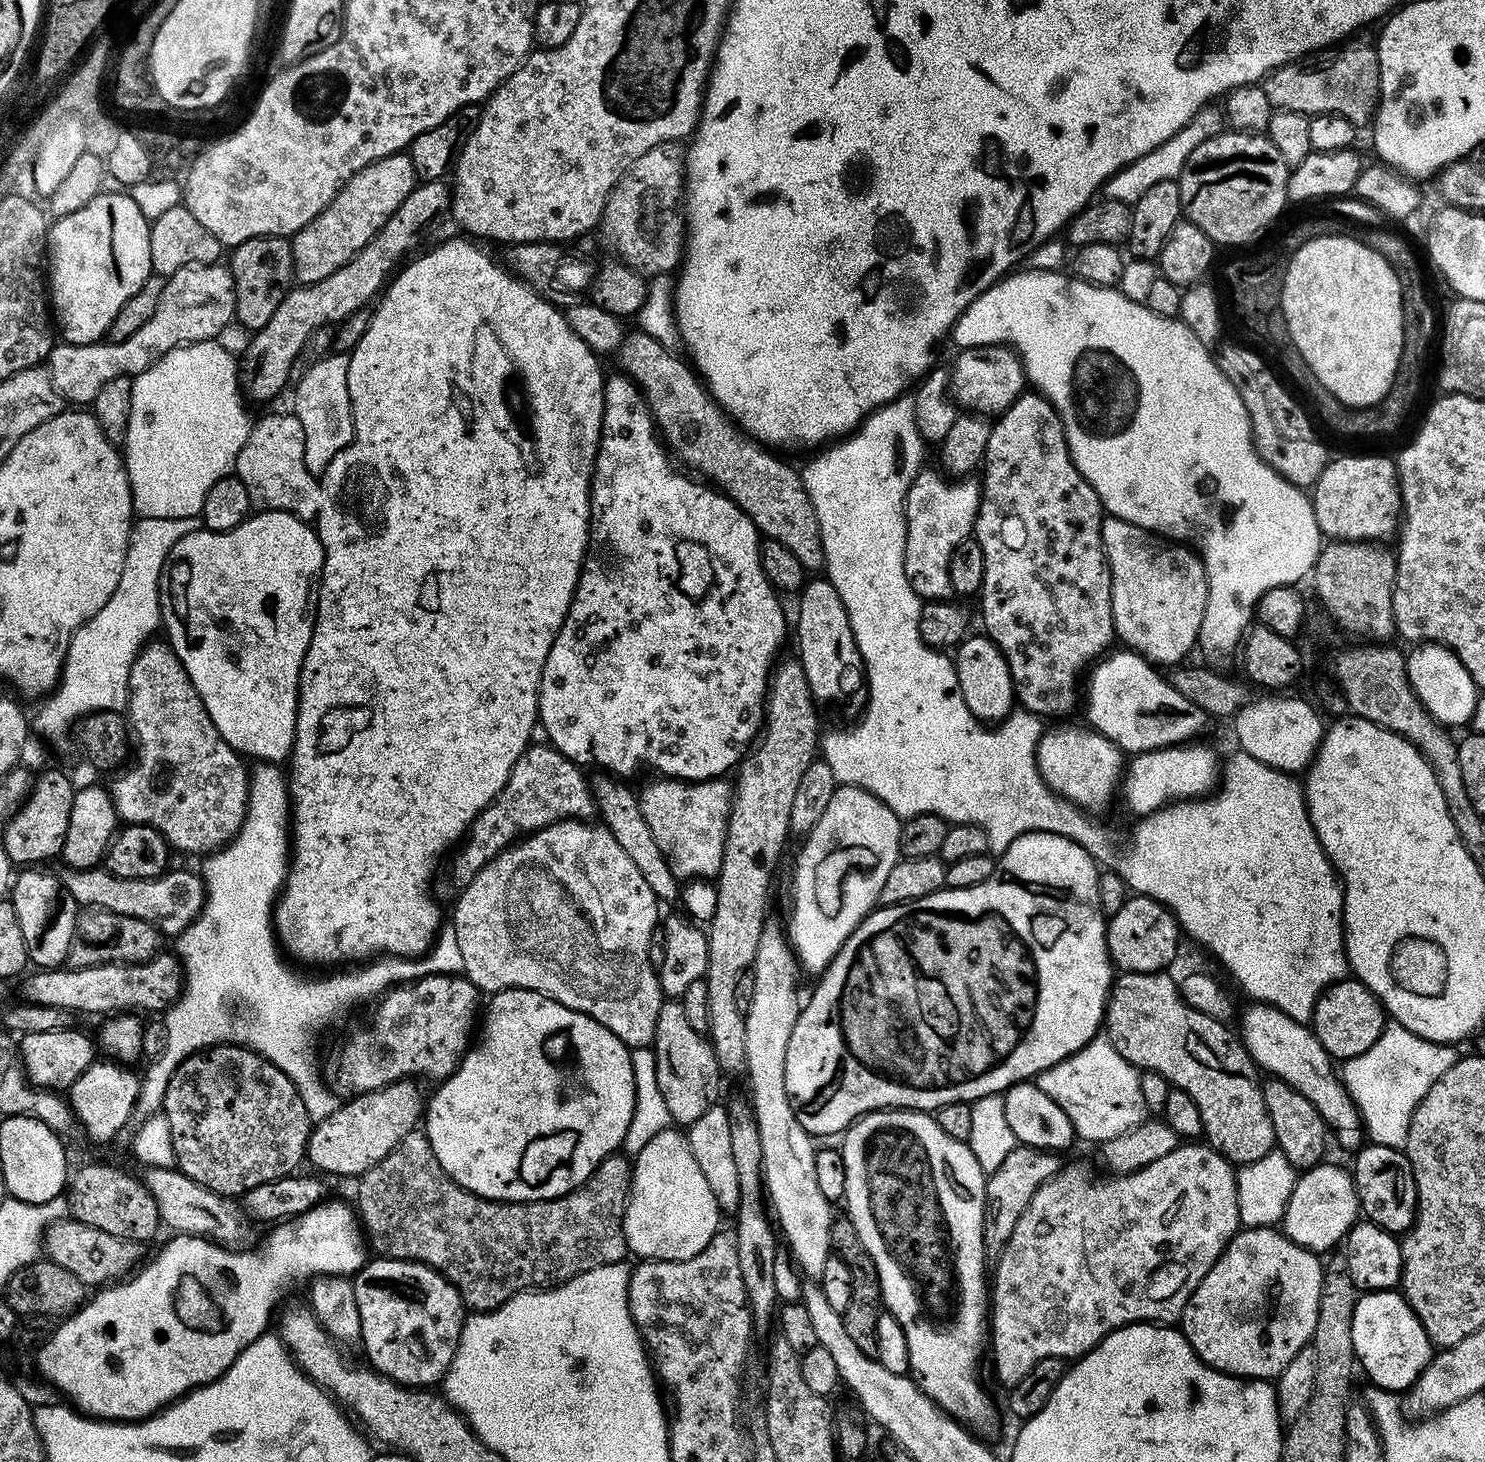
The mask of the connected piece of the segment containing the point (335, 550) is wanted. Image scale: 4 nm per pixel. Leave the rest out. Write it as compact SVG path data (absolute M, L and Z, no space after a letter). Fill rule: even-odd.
M463 238L463 239L464 239L464 240L448 240L448 241L446 241L446 242L445 242L445 244L440 244L440 245L438 245L438 246L437 246L437 248L436 248L436 249L434 249L434 250L433 250L433 252L428 252L428 253L426 253L426 254L425 254L425 256L420 256L420 255L417 255L417 256L416 256L416 257L415 257L415 258L412 258L412 259L416 259L416 258L417 258L417 260L412 260L412 259L409 259L409 260L408 260L408 261L407 261L407 263L405 263L405 264L404 264L404 265L403 265L403 267L401 267L401 268L400 268L400 269L399 269L399 271L397 271L397 272L396 272L396 273L395 273L395 275L393 275L393 276L392 276L392 277L391 277L391 280L390 280L390 283L389 283L389 284L388 284L388 285L387 285L387 288L386 288L386 291L385 291L385 292L384 292L384 293L383 293L383 296L382 296L382 299L381 299L381 300L380 300L380 301L379 301L379 303L377 303L377 304L376 304L376 305L375 305L375 308L376 308L376 307L377 307L377 308L376 308L376 313L375 313L375 312L374 312L374 311L373 311L373 312L372 312L372 313L371 313L371 316L370 316L370 319L369 319L369 321L368 321L368 328L367 328L367 330L366 330L366 331L364 331L364 333L363 333L363 334L362 334L362 338L361 338L361 339L360 339L360 340L359 340L359 342L357 342L357 344L356 344L356 346L355 346L355 348L353 348L353 349L351 349L351 352L350 352L350 355L349 355L349 376L348 376L348 382L349 382L349 394L350 394L350 398L351 398L351 399L352 399L352 416L353 416L353 438L352 438L352 442L351 442L351 443L350 443L350 444L348 444L348 445L346 445L346 447L345 447L345 448L344 448L344 449L342 449L342 451L341 451L341 452L340 452L340 453L338 453L338 454L336 454L336 455L334 455L334 458L333 458L333 459L332 459L332 461L330 461L330 462L329 462L329 465L328 465L328 466L326 466L326 468L325 468L325 470L324 470L324 472L323 472L323 473L321 473L321 474L320 474L320 475L319 475L319 476L318 476L318 479L319 479L319 481L320 481L320 505L319 505L319 506L318 506L318 514L317 514L317 515L316 515L316 519L315 519L315 521L314 521L314 527L315 527L315 529L316 529L316 535L317 535L317 536L319 536L319 538L320 538L320 541L321 541L321 542L322 542L322 546L323 546L323 547L324 547L324 569L323 569L323 570L322 570L322 574L321 574L321 575L320 575L320 592L319 592L319 593L318 593L318 594L317 594L317 596L316 596L316 619L315 619L315 620L313 620L313 622L312 622L312 637L311 637L311 638L310 638L310 646L309 646L309 647L308 647L308 649L307 649L307 650L306 650L306 658L305 658L305 659L304 659L304 665L303 665L303 666L302 666L302 674L301 674L301 675L300 675L300 700L299 700L299 702L297 702L297 704L296 704L296 737L295 737L295 738L294 738L294 742L293 742L293 743L292 743L292 754L291 754L291 757L290 757L290 765L291 765L291 764L292 764L292 773L291 773L291 772L290 772L290 771L289 771L289 772L288 772L288 773L287 773L287 776L286 776L286 779L287 779L287 782L288 782L288 790L289 790L289 793L290 793L290 800L291 800L291 804L290 804L290 867L289 867L289 870L288 870L288 875L287 875L287 876L285 876L285 877L284 877L284 886L283 886L283 888L281 888L281 889L280 889L280 894L279 894L279 897L278 897L278 899L277 899L277 901L276 901L276 903L275 903L275 905L274 905L274 907L273 907L273 909L272 909L272 927L273 927L273 929L274 929L274 935L275 935L275 937L276 937L276 939L277 939L277 941L278 941L278 944L279 944L279 947L280 947L280 948L281 948L281 949L283 949L283 951L284 951L284 952L285 952L285 953L287 953L287 955L288 955L288 952L289 952L289 954L290 954L290 955L292 955L292 956L293 956L293 958L294 958L294 959L296 959L296 960L297 960L297 962L296 962L296 961L295 961L295 963L296 963L296 964L297 964L297 965L300 965L300 964L340 964L340 965L336 965L336 966L352 966L352 965L355 965L355 964L356 964L356 963L357 963L357 962L368 962L368 961L371 961L371 960L372 960L372 959L373 959L373 958L376 958L376 957L379 957L379 956L380 956L380 955L381 955L381 954L383 954L383 955L386 955L386 956L403 956L403 957L405 957L405 958L415 958L415 957L418 957L418 956L422 956L422 955L424 955L424 953L425 953L425 952L427 952L427 951L428 951L428 949L429 949L429 948L431 948L431 946L432 946L432 941L433 941L433 940L435 940L435 939L436 939L436 937L437 937L437 935L438 935L438 933L439 933L439 931L440 931L440 929L441 929L441 927L442 927L442 921L440 921L440 908L439 908L439 906L438 906L438 905L436 905L436 904L435 904L435 902L434 902L434 901L432 901L432 896L431 896L431 894L430 894L430 893L428 893L428 883L430 883L430 882L431 882L431 880L432 880L432 875L434 875L434 874L435 874L435 872L436 872L436 867L438 867L438 866L439 866L439 864L440 864L440 859L442 859L442 858L443 858L443 856L444 856L444 851L446 851L446 850L447 850L447 848L452 848L452 847L453 847L453 848L452 848L452 849L455 849L455 848L456 848L456 847L457 847L457 845L459 845L459 844L460 844L460 843L461 843L461 841L463 841L463 840L464 840L464 839L465 839L465 837L467 837L467 835L468 835L468 829L469 829L469 828L471 828L471 826L472 826L472 822L473 822L473 820L475 820L475 819L476 819L476 815L478 815L478 813L479 813L479 812L481 812L481 811L482 811L482 809L483 809L483 808L484 808L484 807L485 807L485 806L487 806L487 804L489 804L489 802L491 802L491 800L493 800L493 798L495 798L495 796L497 796L497 794L498 794L498 793L500 793L500 791L501 791L501 790L502 790L502 789L503 789L503 788L504 788L504 787L505 787L505 786L506 786L506 782L507 782L507 781L508 781L508 779L509 779L509 778L510 778L510 770L514 770L514 762L518 762L518 758L519 758L519 757L520 757L520 756L521 756L521 755L522 755L522 754L523 754L523 753L524 753L524 752L525 752L525 751L526 751L526 750L527 750L527 748L528 748L528 747L530 747L530 741L531 741L531 739L532 739L532 728L533 728L533 726L534 726L534 725L535 725L535 724L537 724L537 723L538 723L538 713L537 713L537 711L536 711L536 698L537 698L537 696L539 696L539 695L540 695L540 679L541 679L541 678L542 678L542 670L543 670L543 669L544 669L544 667L545 667L545 666L546 666L546 658L547 658L547 657L548 657L548 655L549 655L549 654L550 654L550 646L554 646L554 638L555 638L555 637L556 637L556 635L557 635L557 634L558 634L558 630L559 630L559 629L560 629L560 627L561 627L561 626L562 626L562 622L563 622L563 621L564 621L564 619L565 619L565 618L566 618L566 614L567 614L567 613L568 613L568 607L569 607L569 606L570 606L570 602L571 602L571 601L572 601L572 599L573 599L573 598L574 598L574 590L575 590L575 589L576 589L576 584L577 584L577 583L578 583L578 582L579 582L579 580L580 580L580 570L581 570L581 568L583 568L583 567L584 567L584 553L585 553L585 552L587 552L587 551L588 551L588 521L589 521L589 520L591 520L591 519L592 519L592 515L591 515L591 514L590 514L590 502L589 502L589 501L588 501L588 497L589 497L589 495L590 495L590 489L591 489L591 486L592 486L592 468L593 468L593 467L594 467L594 465L596 465L596 451L597 451L597 450L598 450L598 446L599 446L599 445L600 445L600 427L601 427L601 426L602 426L602 410L603 410L603 409L604 409L604 381L605 381L605 379L606 379L606 372L603 372L603 370L602 370L602 369L600 369L600 364L599 364L599 362L598 362L598 361L596 361L596 360L599 360L599 359L598 359L598 356L597 356L597 353L594 353L594 352L592 352L592 351L591 351L591 350L590 350L590 346L586 346L586 342L582 342L582 338L578 338L578 334L574 334L574 330L573 330L573 329L572 329L572 328L571 328L571 326L570 326L570 325L569 325L569 324L568 324L568 318L567 318L567 315L565 315L565 313L564 313L564 312L563 312L563 311L561 311L561 312L559 312L559 310L558 310L558 309L556 309L556 307L557 307L557 305L556 305L556 304L555 304L555 303L553 303L553 301L551 301L551 300L544 300L544 299L542 299L542 297L540 297L540 295L538 295L538 293L536 293L536 291L534 291L534 290L533 290L533 288L532 288L532 287L531 287L531 286L529 286L529 285L528 285L528 284L526 284L526 283L524 283L524 281L523 281L523 280L521 280L521 279L520 279L520 277L519 277L519 276L517 276L517 275L515 275L515 274L513 274L513 273L512 273L512 272L511 272L511 271L509 271L509 269L508 269L508 268L507 268L507 267L505 267L505 265L504 265L504 264L503 264L503 263L501 263L501 261L500 261L500 264L501 264L501 265L500 265L500 264L499 264L499 262L498 262L498 261L496 261L496 260L495 260L495 258L494 258L494 257L492 257L492 256L491 256L491 254L490 254L490 253L488 253L488 252L483 252L483 250L482 250L482 249L480 249L480 248L479 248L479 246L480 246L480 247L481 247L481 245L480 245L480 244L479 244L479 243L476 243L476 242L473 242L473 241L472 241L472 240L471 240L471 239L468 239L468 238Z

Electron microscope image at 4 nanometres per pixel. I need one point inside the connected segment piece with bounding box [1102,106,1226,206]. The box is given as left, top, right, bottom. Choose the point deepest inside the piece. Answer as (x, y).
(1166, 162)

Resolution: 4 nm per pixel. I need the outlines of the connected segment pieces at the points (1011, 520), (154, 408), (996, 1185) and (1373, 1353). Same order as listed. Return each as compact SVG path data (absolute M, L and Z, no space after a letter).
M1025 390L1011 406L995 417L990 434L990 442L986 442L986 454L982 461L982 483L980 485L980 505L976 515L974 539L978 546L982 546L982 558L986 558L986 574L982 578L982 586L978 593L980 600L980 616L984 619L983 631L988 639L994 641L998 650L1006 658L1010 666L1012 684L1016 687L1016 698L1019 707L1025 712L1032 712L1035 716L1064 716L1076 708L1076 703L1081 703L1082 692L1076 687L1081 687L1082 677L1089 666L1095 665L1113 647L1112 640L1117 639L1112 613L1112 575L1108 559L1102 546L1102 522L1106 515L1104 505L1101 504L1094 486L1086 482L1086 478L1078 470L1072 460L1068 443L1064 437L1062 418L1054 410L1054 406L1045 396L1035 390Z
M203 340L170 350L170 354L135 377L132 381L130 426L122 445L132 491L133 513L146 518L200 515L210 486L235 469L238 454L242 446L246 446L246 438L254 423L253 417L248 417L247 406L242 399L237 357L232 357L216 340Z
M1020 1144L1010 1150L1002 1164L987 1177L984 1185L984 1251L989 1257L999 1257L1006 1242L1010 1242L1010 1234L1014 1234L1014 1226L1018 1226L1022 1210L1030 1206L1030 1198L1060 1172L1060 1159L1057 1153Z
M1396 1290L1361 1293L1351 1319L1357 1363L1372 1380L1371 1385L1397 1394L1408 1391L1436 1353L1425 1327L1408 1300Z

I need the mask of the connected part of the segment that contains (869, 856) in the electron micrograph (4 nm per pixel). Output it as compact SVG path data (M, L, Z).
M849 784L837 787L826 814L804 837L804 845L796 856L796 869L792 872L792 913L788 916L786 935L796 954L799 967L813 974L827 968L850 934L880 904L882 886L890 870L894 870L900 855L900 826L902 820L874 794Z

